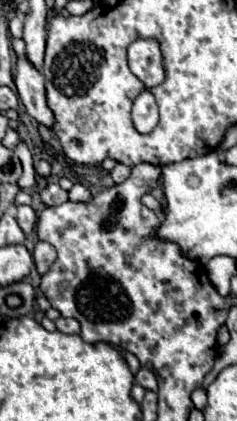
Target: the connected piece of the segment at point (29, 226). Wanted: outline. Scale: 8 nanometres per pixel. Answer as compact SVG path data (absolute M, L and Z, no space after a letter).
M18 206L16 222L24 230L24 234L32 234L34 226L36 226L36 214L34 214L34 210L30 206Z

